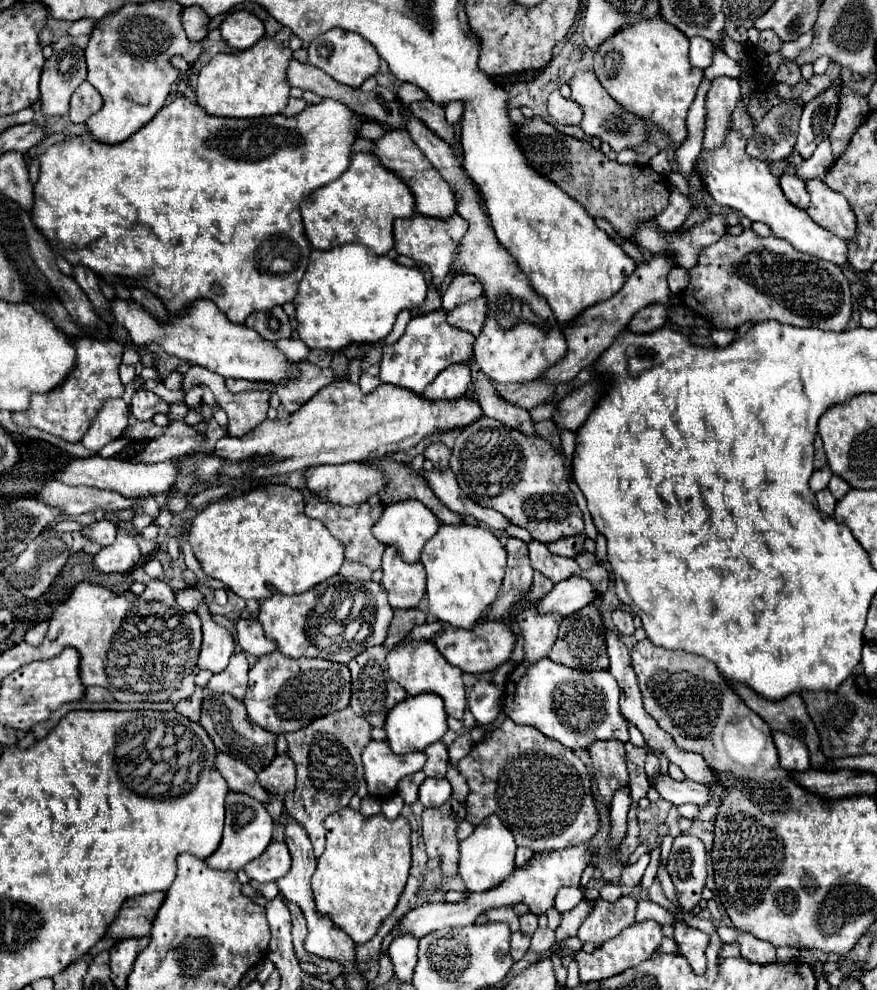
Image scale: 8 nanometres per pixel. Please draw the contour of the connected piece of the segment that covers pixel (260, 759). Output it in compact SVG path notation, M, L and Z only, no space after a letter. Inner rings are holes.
M215 692L215 714L201 714L201 726L207 730L217 750L231 754L233 758L249 764L253 770L263 770L275 758L275 734L253 724L245 712L243 702L231 698L231 694Z

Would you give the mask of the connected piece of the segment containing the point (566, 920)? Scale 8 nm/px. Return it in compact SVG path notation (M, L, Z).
M581 900L575 908L567 910L567 912L563 914L563 920L561 920L559 928L555 930L557 940L565 940L565 938L569 938L569 936L575 936L579 924L591 914L591 908L593 908L593 906L595 906L595 904L589 902L589 900Z

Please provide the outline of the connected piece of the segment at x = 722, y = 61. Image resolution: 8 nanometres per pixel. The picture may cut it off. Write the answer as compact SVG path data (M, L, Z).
M713 46L713 62L711 66L704 70L704 78L709 78L709 80L715 80L717 76L735 76L739 78L741 74L741 68L735 60L731 60L723 50L719 50L717 46Z

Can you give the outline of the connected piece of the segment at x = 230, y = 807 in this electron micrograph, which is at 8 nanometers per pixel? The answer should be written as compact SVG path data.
M229 792L223 840L219 848L205 860L207 866L213 870L231 870L231 872L241 870L247 862L261 856L263 850L269 846L271 830L273 830L273 820L267 814L267 810L261 804L257 804L257 800L251 800L251 796Z

